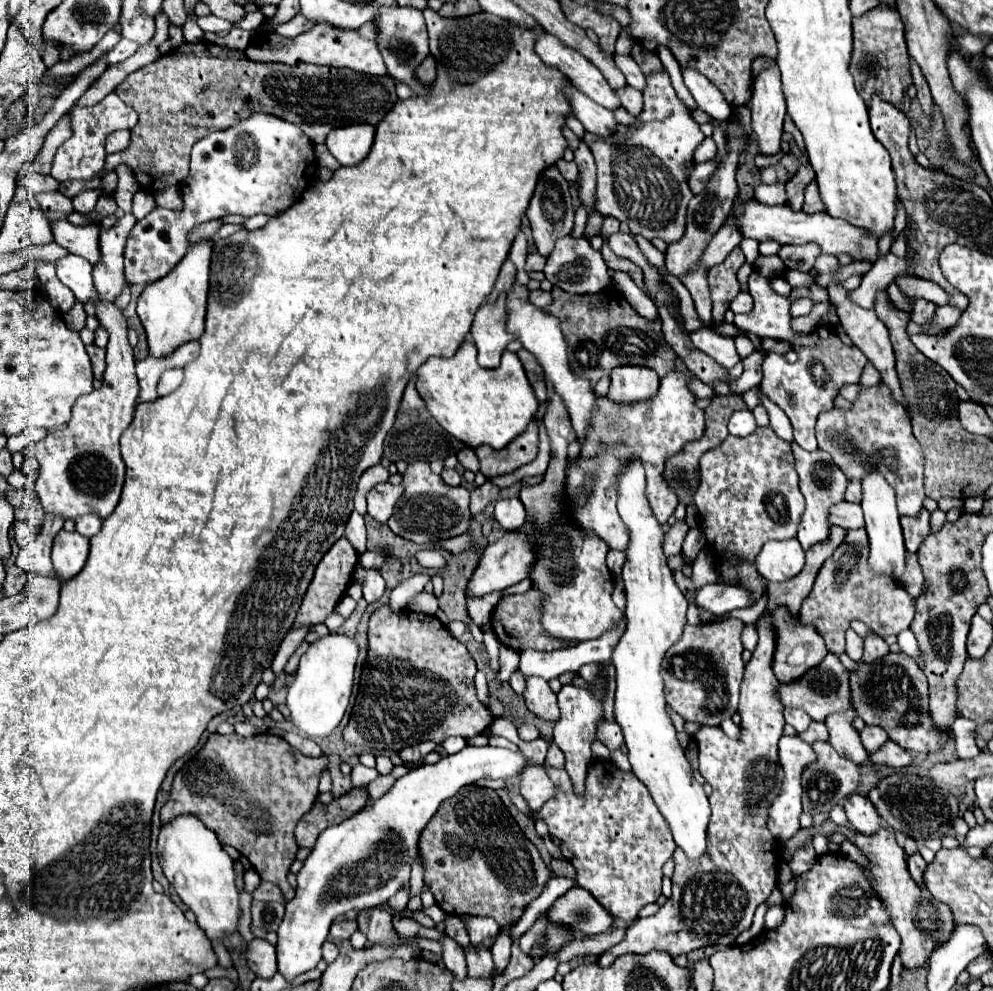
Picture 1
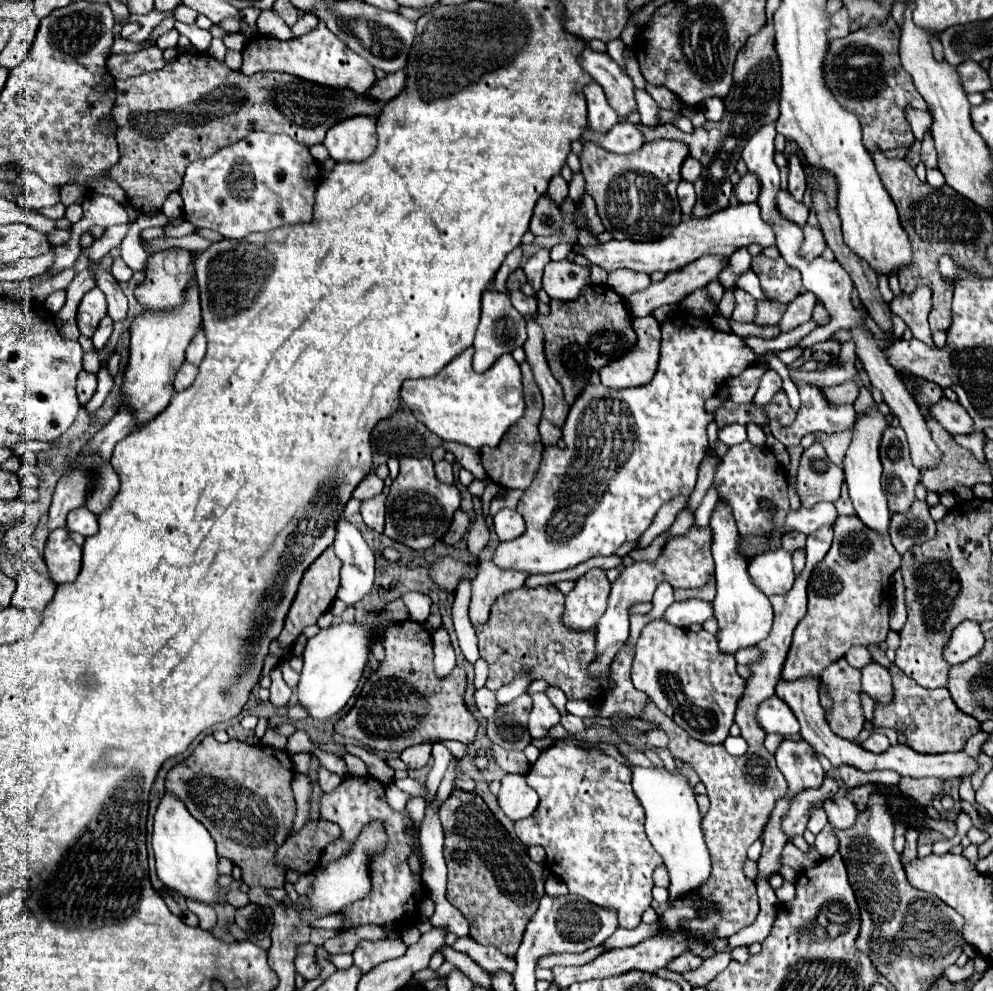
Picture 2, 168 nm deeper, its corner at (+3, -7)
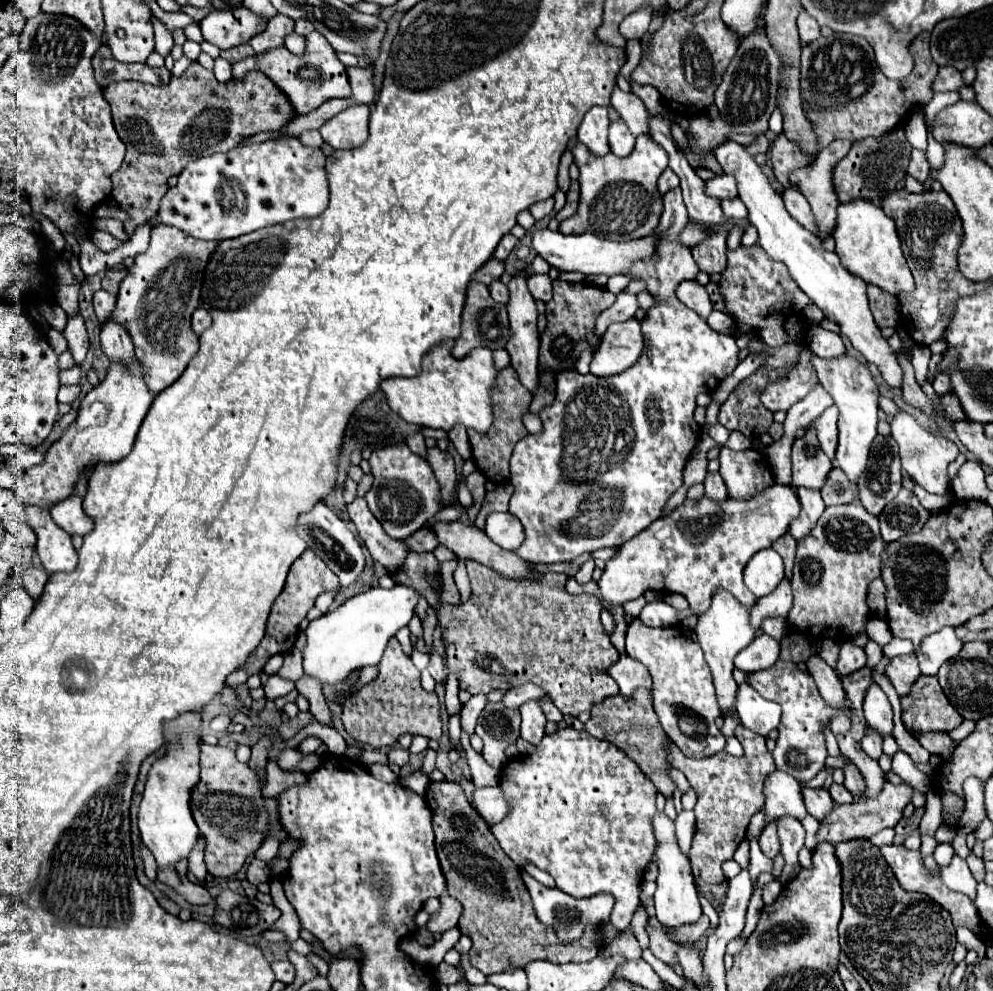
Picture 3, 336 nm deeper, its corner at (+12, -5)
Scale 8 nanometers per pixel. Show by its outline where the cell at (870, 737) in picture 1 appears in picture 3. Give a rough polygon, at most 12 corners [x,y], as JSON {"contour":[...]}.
{"contour":[[865,734],[861,748],[873,760],[881,756],[881,736]]}

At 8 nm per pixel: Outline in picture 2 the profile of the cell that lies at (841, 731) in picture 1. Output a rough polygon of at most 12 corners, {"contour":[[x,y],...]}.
{"contour":[[844,764],[838,772],[848,788],[898,786],[896,772],[860,772]]}

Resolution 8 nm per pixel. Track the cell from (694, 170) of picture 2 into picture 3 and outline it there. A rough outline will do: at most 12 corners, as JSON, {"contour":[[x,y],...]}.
{"contour":[[671,168],[659,176],[661,194],[679,186],[679,178]]}

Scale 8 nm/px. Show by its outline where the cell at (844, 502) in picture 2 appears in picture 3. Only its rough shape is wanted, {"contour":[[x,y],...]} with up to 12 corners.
{"contour":[[833,468],[821,496],[827,506],[849,504],[855,490],[843,470]]}

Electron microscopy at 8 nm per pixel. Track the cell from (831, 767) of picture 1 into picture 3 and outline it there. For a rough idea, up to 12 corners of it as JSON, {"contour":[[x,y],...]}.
{"contour":[[775,822],[759,836],[759,846],[767,858],[779,854]]}

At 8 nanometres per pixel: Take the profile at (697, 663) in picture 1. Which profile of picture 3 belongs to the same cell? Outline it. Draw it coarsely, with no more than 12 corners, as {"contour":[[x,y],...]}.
{"contour":[[635,618],[627,654],[689,758],[721,752],[715,686],[695,634]]}

